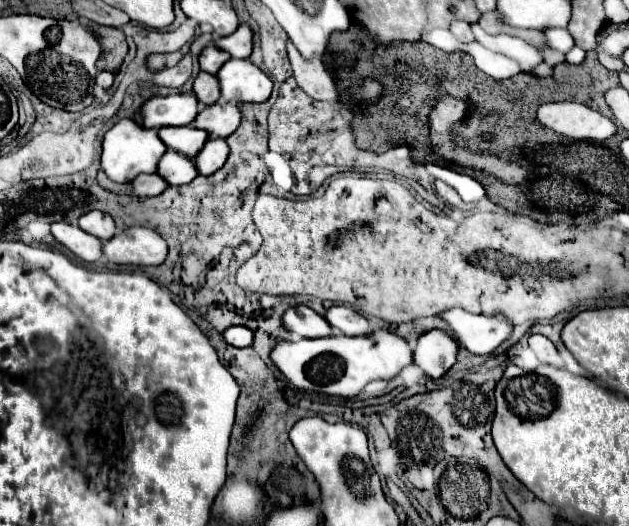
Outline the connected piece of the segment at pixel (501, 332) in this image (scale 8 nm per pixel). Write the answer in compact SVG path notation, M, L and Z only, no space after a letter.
M453 308L451 312L443 312L439 316L449 322L449 330L471 354L491 354L513 332L511 320L501 312L483 316Z

